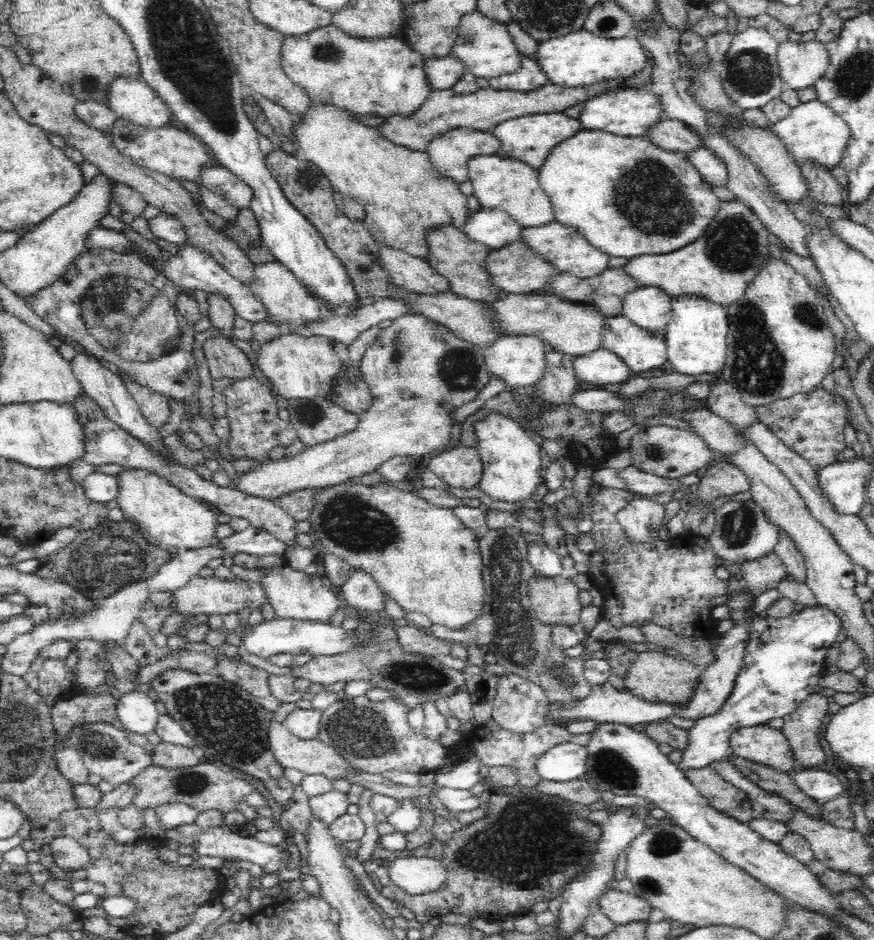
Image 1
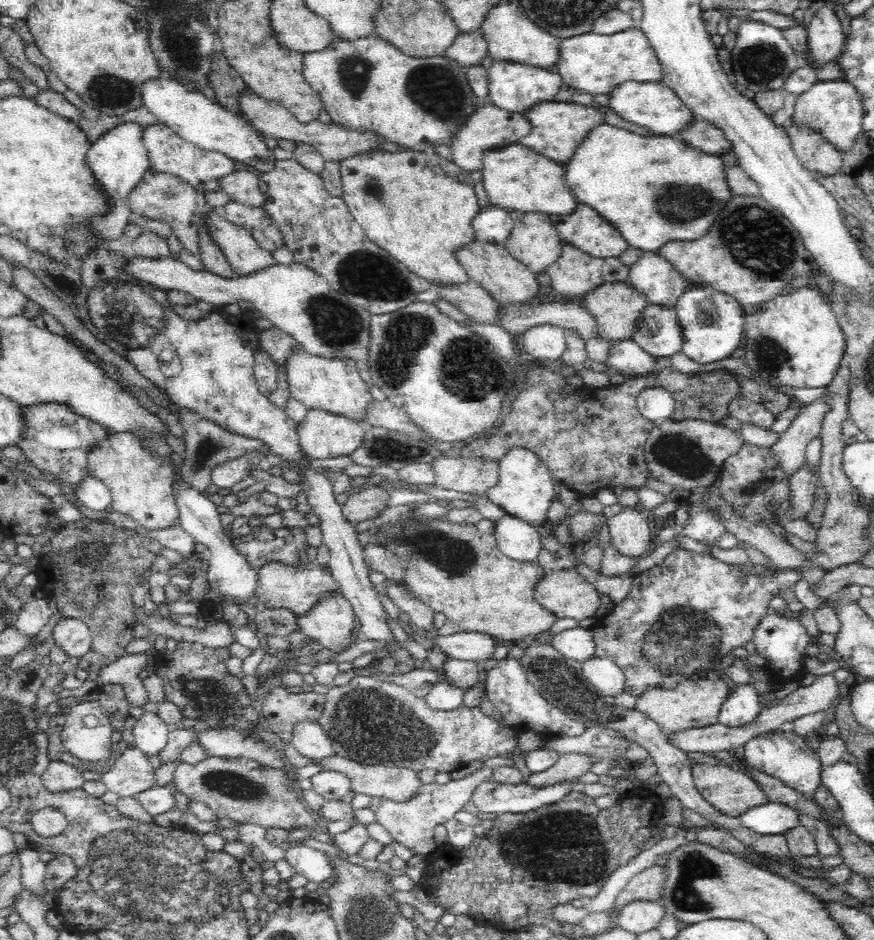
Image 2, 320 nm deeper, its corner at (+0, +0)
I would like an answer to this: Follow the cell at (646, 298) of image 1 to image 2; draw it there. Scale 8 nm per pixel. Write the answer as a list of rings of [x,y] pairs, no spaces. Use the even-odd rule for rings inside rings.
[[[644,251],[630,266],[628,283],[649,306],[670,308],[691,286],[658,251]]]

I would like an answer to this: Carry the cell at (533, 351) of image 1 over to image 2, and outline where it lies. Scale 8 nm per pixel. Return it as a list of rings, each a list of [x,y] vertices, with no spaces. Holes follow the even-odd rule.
[[[548,323],[529,328],[522,340],[528,356],[536,360],[560,359],[567,345],[564,329]]]

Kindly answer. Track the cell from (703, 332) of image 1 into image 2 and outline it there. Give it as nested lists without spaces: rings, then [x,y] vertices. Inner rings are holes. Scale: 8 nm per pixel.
[[[708,283],[692,284],[674,304],[678,323],[682,327],[682,352],[698,362],[705,364],[730,357],[741,344],[742,311],[741,305],[724,292],[715,291]]]

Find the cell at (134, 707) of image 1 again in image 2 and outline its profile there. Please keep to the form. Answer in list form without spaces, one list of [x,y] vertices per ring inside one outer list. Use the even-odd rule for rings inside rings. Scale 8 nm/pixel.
[[[146,712],[133,727],[135,747],[146,756],[156,756],[168,742],[168,724],[157,714]]]

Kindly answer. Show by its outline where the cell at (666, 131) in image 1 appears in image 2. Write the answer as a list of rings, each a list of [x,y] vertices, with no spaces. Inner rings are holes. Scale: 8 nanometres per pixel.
[[[696,118],[691,121],[677,136],[684,139],[690,147],[705,154],[721,156],[731,150],[730,141],[726,139],[722,130],[704,119]]]

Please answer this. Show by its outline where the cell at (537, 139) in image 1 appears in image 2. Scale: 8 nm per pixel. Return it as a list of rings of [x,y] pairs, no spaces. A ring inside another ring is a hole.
[[[557,99],[550,102],[537,104],[524,113],[526,122],[530,124],[530,134],[523,136],[520,144],[530,148],[539,155],[556,162],[560,166],[566,166],[567,162],[575,154],[575,149],[582,143],[583,138],[592,128],[604,124],[604,114],[596,107],[585,106],[569,101]]]

